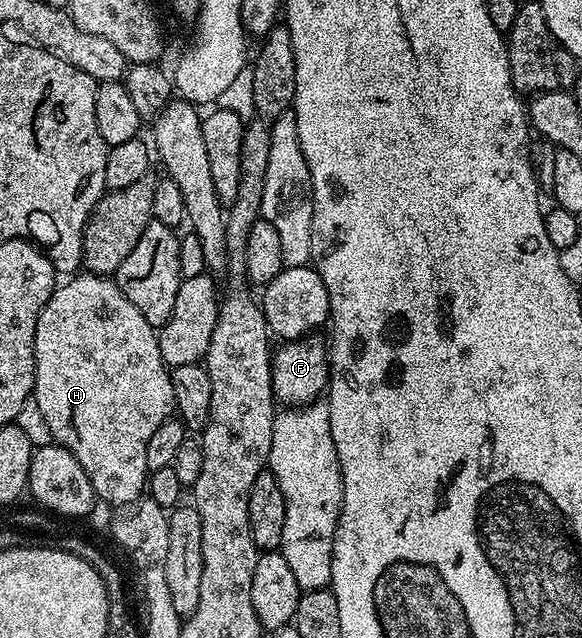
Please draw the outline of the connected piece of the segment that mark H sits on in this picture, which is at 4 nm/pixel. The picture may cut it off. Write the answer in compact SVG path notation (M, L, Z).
M79 273L56 286L55 292L51 294L51 300L47 302L45 309L41 309L37 321L33 398L37 401L37 409L41 409L41 414L44 415L46 423L49 424L52 440L58 443L59 446L73 452L81 465L81 469L85 469L96 496L101 497L102 502L104 499L105 502L119 507L115 509L123 509L128 505L139 502L149 478L147 462L145 461L145 449L141 441L153 437L153 433L157 433L157 429L161 429L161 425L165 420L172 418L175 411L175 390L171 384L171 372L161 357L156 328L151 327L149 321L145 321L145 317L141 317L141 313L137 310L137 305L133 305L133 301L129 301L124 297L121 289L115 284L114 278L92 273Z

